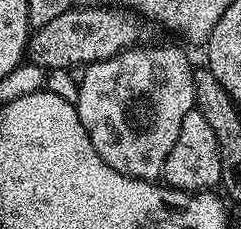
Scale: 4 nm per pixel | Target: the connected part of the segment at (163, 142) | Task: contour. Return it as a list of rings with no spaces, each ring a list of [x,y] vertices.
[[[161,44],[158,48],[141,47],[126,48],[117,56],[88,65],[80,73],[81,85],[77,88],[75,103],[83,130],[87,130],[87,138],[91,138],[91,146],[95,146],[107,166],[136,180],[156,181],[164,173],[167,154],[171,154],[171,146],[175,146],[175,138],[179,138],[179,126],[183,126],[183,118],[194,111],[195,68],[189,65],[184,50],[173,44]]]

